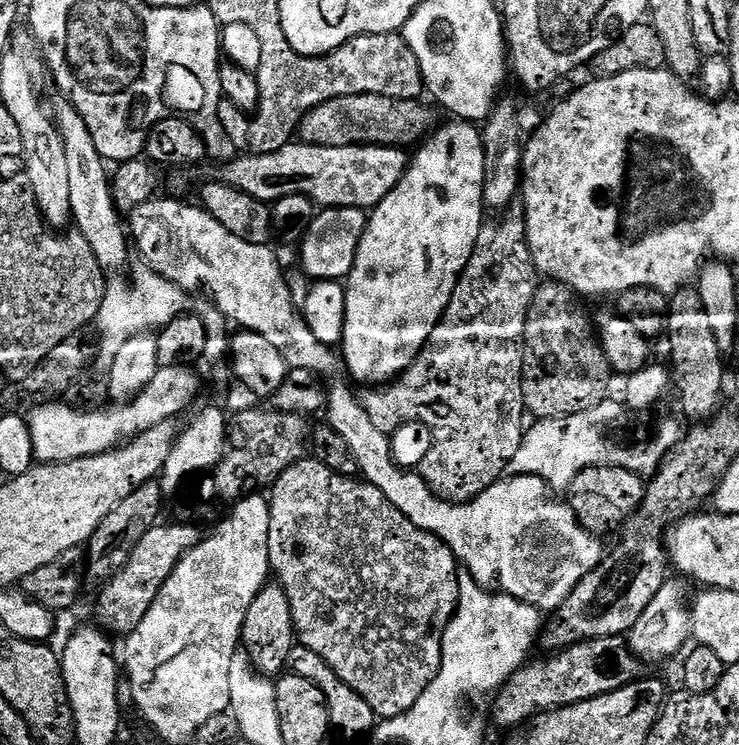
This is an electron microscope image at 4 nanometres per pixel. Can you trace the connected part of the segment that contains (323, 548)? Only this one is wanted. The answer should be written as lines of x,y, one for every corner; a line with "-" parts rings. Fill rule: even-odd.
305,458
291,464
289,468
278,479
270,485
270,558
268,559
269,569
274,573
275,579
283,588
286,598
290,602
290,610
294,618
296,635
303,647
314,650
318,658
322,658
376,712
377,717
387,718
396,715
406,714
408,710
422,696
422,692
433,682
439,672
442,662
443,634
447,624
451,622
455,614
456,603
459,600
458,588
458,561
451,552
434,534
414,526
402,510
398,510
374,485
361,482
359,479
350,476
339,476
334,474
322,462
315,458

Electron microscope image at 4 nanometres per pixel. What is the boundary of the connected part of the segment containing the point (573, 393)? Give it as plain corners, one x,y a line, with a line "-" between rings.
544,282
539,285
528,307
528,317
524,327
522,351
524,354
524,407
532,412
536,420
558,418
578,414
598,406
609,395
608,376
610,369
608,359
600,348
599,339
594,335
594,328
588,325
588,316
580,309
581,301
577,293
565,284

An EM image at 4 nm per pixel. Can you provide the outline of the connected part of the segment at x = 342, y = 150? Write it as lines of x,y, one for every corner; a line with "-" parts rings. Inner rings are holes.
290,142
282,150
270,154
240,154
235,160
227,161
226,182
248,196
265,202
286,198
290,194
309,196
312,203
325,208
376,208
394,186
404,177
410,163
410,156
403,147
387,148
384,144
351,144
350,146
318,146
303,142

